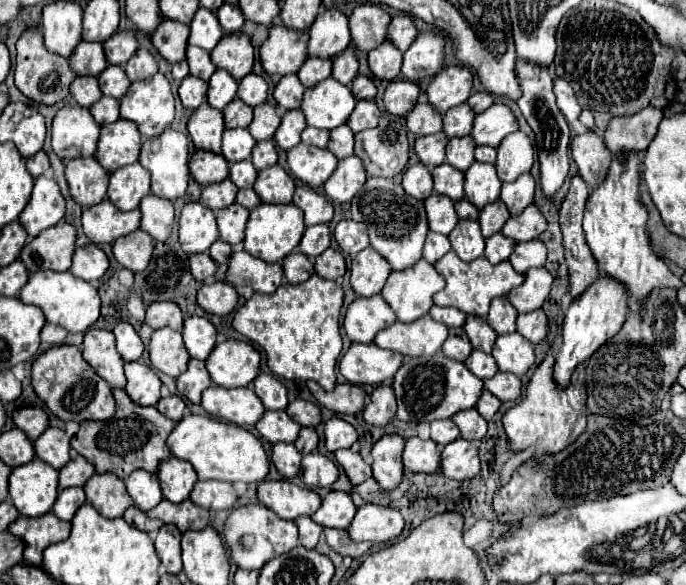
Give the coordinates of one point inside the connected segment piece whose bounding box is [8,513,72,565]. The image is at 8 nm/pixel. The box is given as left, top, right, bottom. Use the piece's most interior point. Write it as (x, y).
(37, 534)

